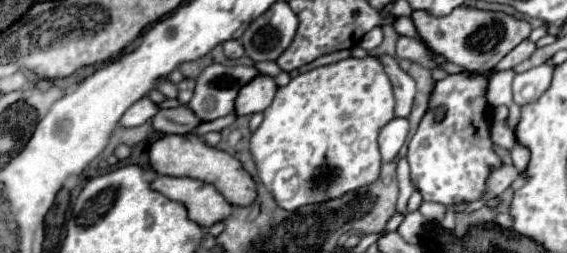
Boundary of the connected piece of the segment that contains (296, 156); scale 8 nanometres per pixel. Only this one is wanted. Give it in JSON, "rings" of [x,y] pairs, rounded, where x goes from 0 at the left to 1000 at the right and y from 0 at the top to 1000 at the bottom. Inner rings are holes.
{"rings":[[[649,217],[642,233],[614,225],[607,241],[550,273],[543,289],[522,296],[504,344],[490,344],[480,415],[466,439],[462,494],[448,518],[441,549],[441,597],[455,660],[455,700],[480,763],[483,794],[508,834],[519,834],[543,802],[564,802],[575,787],[603,779],[614,755],[635,747],[663,715],[670,684],[670,597],[667,597],[667,518],[695,462],[695,375],[691,328],[677,289],[667,225]],[[519,676],[519,731],[494,723],[497,700],[515,700],[501,684]]]}

